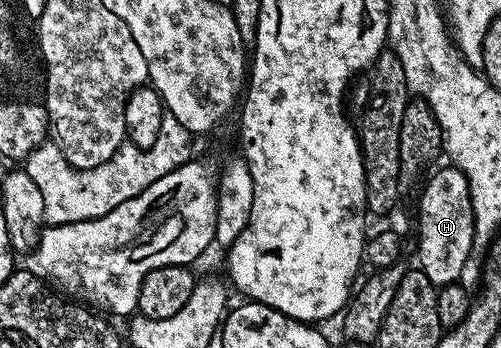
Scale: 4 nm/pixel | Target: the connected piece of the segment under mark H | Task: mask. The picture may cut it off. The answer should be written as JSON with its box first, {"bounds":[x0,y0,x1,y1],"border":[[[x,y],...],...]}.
{"bounds":[416,167,476,287],"border":[[[447,167],[440,169],[432,178],[429,176],[423,182],[420,193],[420,242],[417,243],[416,249],[420,252],[420,261],[418,267],[438,287],[454,284],[459,282],[464,276],[464,268],[468,265],[468,256],[471,255],[472,249],[476,245],[476,220],[472,210],[472,200],[470,199],[470,187],[466,175],[461,169]]]}

